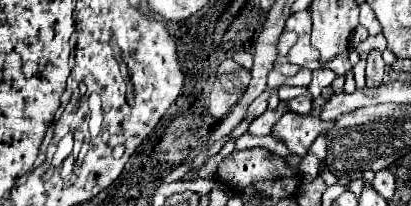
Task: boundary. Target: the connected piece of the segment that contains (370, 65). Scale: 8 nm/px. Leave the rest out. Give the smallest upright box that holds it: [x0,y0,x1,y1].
[367,50,385,88]

